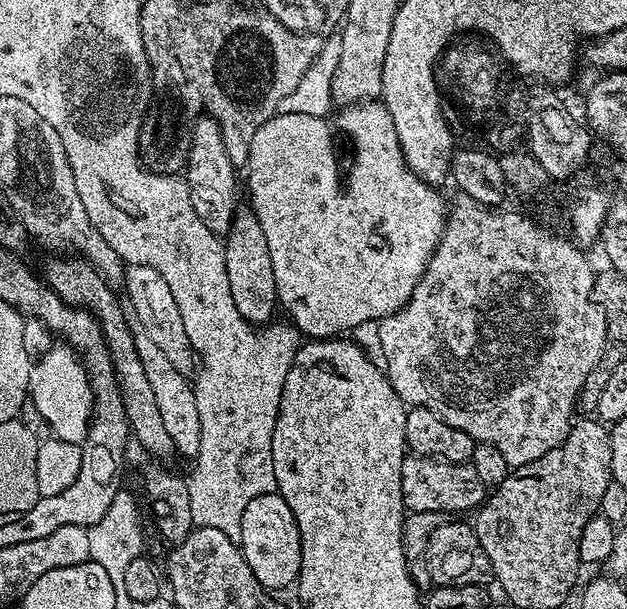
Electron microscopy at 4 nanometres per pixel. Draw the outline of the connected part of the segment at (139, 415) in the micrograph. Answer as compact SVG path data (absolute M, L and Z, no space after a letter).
M53 256L45 266L43 280L46 285L58 294L67 305L76 306L88 310L99 324L99 328L105 337L107 352L111 358L113 371L117 377L117 387L123 400L125 419L129 422L132 437L149 454L154 454L154 459L169 460L165 458L174 457L173 441L163 420L159 417L159 407L155 404L151 384L147 375L143 372L143 364L139 361L139 354L135 352L135 342L130 319L127 317L126 309L117 300L113 292L114 287L106 282L102 274L93 267L90 262L80 256Z

